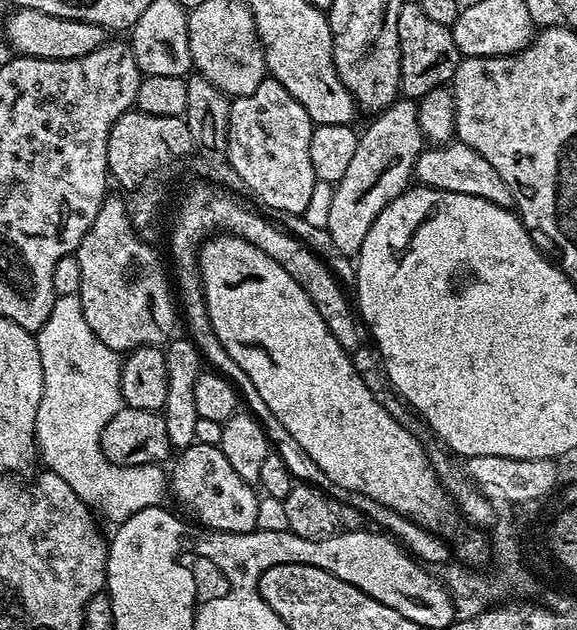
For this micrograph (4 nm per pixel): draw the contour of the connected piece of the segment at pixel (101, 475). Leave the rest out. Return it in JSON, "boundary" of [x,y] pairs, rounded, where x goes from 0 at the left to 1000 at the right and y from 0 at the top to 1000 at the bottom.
{"boundary":[[[133,465],[95,471],[90,500],[83,513],[64,530],[73,584],[73,625],[69,646],[62,652],[59,673],[59,703],[64,724],[85,749],[104,754],[125,779],[156,803],[158,810],[179,814],[196,830],[220,827],[236,811],[250,811],[265,802],[279,803],[291,789],[291,751],[279,737],[270,738],[203,738],[180,722],[177,714],[177,686],[194,665],[215,646],[211,635],[211,573],[206,562],[196,560],[153,519],[146,506],[146,487]]]}

